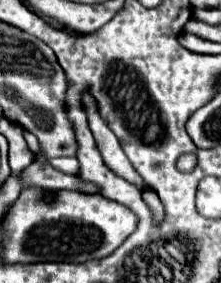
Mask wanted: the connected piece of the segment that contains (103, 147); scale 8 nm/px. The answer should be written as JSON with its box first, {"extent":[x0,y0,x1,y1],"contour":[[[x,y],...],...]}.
{"extent":[84,91,140,185],"contour":[[[88,91],[84,93],[84,107],[86,107],[86,113],[88,113],[92,135],[96,139],[96,145],[98,145],[98,149],[100,149],[106,165],[112,167],[116,173],[120,173],[120,177],[128,177],[128,181],[136,181],[136,185],[140,185],[140,177],[136,177],[136,171],[130,165],[128,157],[124,155],[124,151],[122,151],[116,135],[100,119],[98,109],[96,109],[96,101],[94,101],[94,97]]]}

